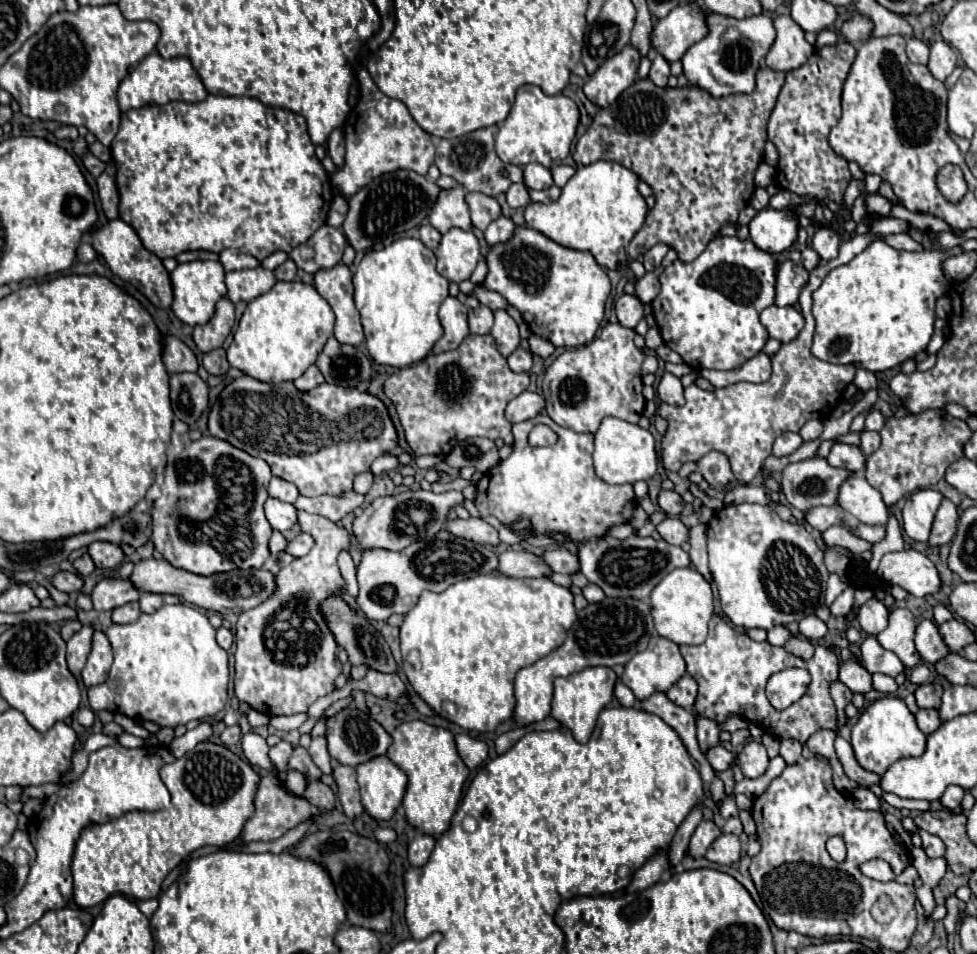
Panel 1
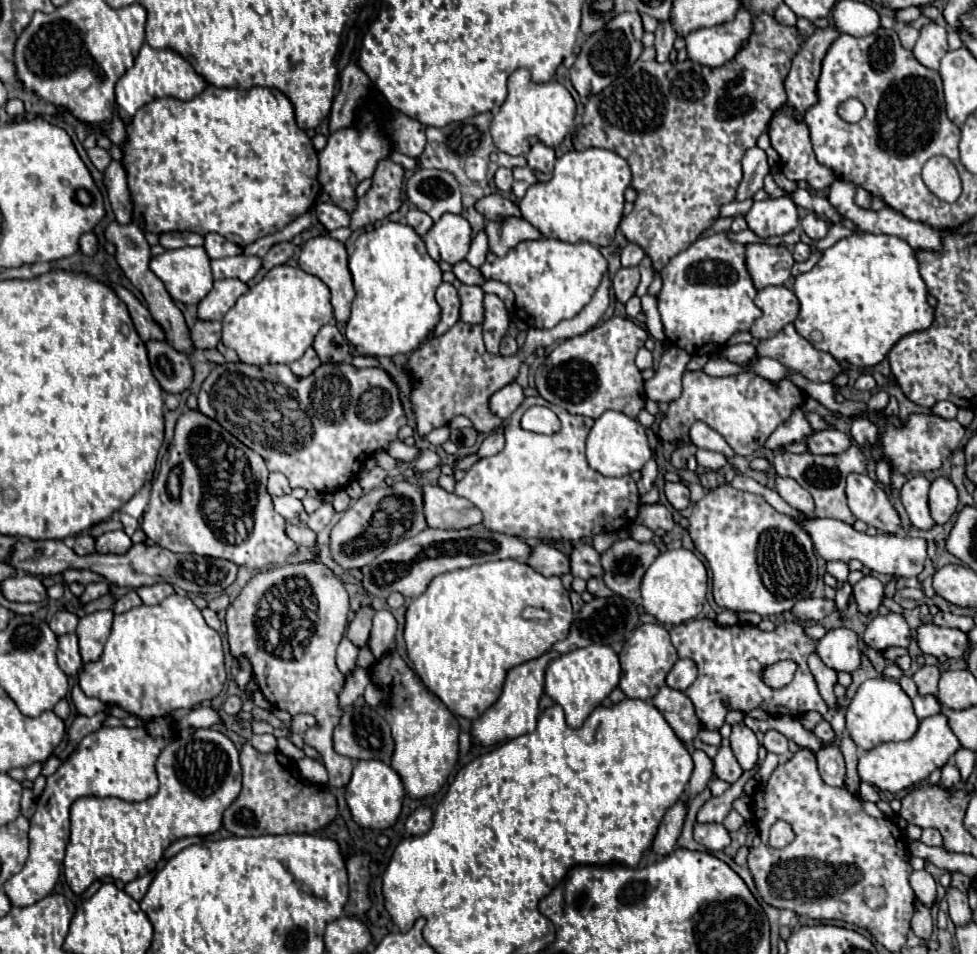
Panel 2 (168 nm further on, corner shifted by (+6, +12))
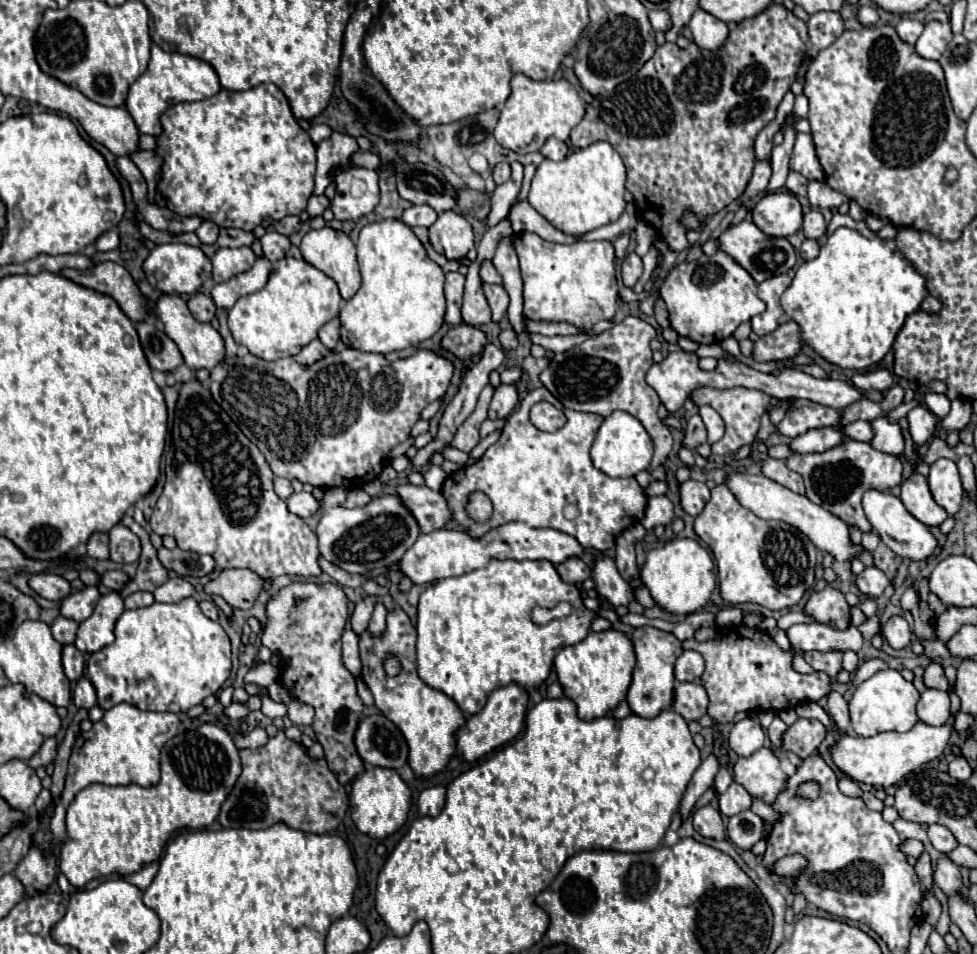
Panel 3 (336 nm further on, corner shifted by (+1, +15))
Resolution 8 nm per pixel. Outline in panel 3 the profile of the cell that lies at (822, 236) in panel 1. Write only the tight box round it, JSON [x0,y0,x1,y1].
[802,209,826,239]

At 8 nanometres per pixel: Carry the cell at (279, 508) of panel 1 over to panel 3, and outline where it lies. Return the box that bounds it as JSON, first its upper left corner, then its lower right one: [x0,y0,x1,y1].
[286,491,320,519]

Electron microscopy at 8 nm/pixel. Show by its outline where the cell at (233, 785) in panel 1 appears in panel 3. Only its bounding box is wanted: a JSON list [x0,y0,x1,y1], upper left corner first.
[60,723,242,887]

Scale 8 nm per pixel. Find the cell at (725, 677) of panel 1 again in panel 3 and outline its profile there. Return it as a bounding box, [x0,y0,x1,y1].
[682,625,830,725]

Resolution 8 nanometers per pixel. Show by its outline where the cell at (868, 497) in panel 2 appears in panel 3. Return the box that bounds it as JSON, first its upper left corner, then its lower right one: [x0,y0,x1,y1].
[862,489,936,559]

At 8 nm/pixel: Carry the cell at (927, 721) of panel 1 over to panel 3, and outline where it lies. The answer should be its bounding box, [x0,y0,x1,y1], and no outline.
[918,689,950,725]

